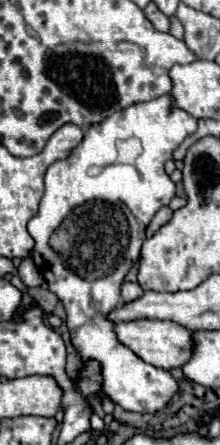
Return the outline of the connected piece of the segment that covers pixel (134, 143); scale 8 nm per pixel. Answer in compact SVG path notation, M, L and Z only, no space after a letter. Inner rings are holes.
M161 96L157 100L149 100L143 104L133 104L121 112L115 112L113 116L105 118L99 124L89 126L83 142L75 148L75 152L61 162L55 162L49 166L45 174L45 194L39 204L39 212L29 222L29 234L35 240L33 248L33 260L43 274L43 278L49 284L49 290L63 302L67 310L67 326L71 330L71 342L77 348L81 360L95 358L103 366L103 392L119 404L123 410L129 412L141 412L141 414L155 414L163 410L171 398L179 392L179 384L175 378L163 370L155 368L147 362L143 362L135 352L131 352L127 346L123 346L115 334L115 322L107 320L109 314L119 306L121 296L119 288L123 284L125 274L133 266L131 254L135 254L135 260L139 258L141 242L143 242L143 230L155 216L155 212L161 206L167 206L171 198L175 196L175 184L165 174L163 164L173 158L173 150L197 130L197 120L189 116L187 112L181 112L177 108L171 108L169 96ZM125 144L125 157L137 158L137 166L123 166L116 163L119 149ZM115 150L115 162L109 166L101 164L101 154ZM121 208L127 212L133 212L131 216L123 216Z

